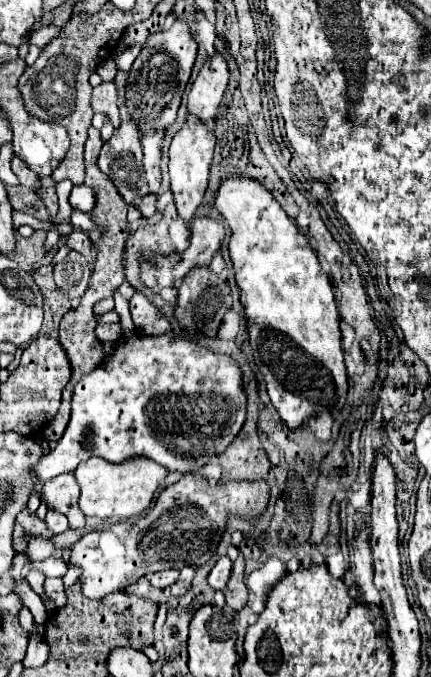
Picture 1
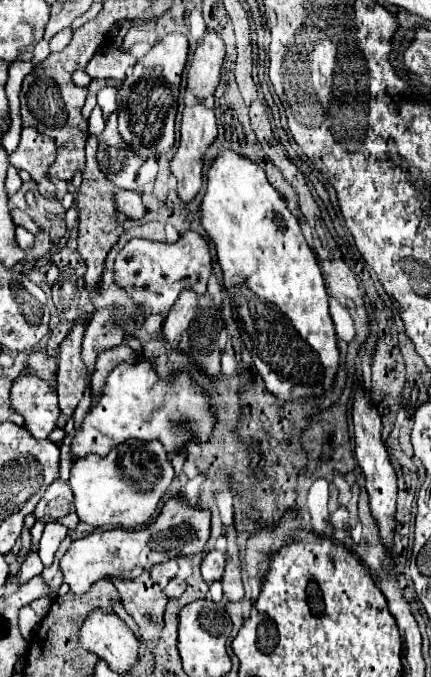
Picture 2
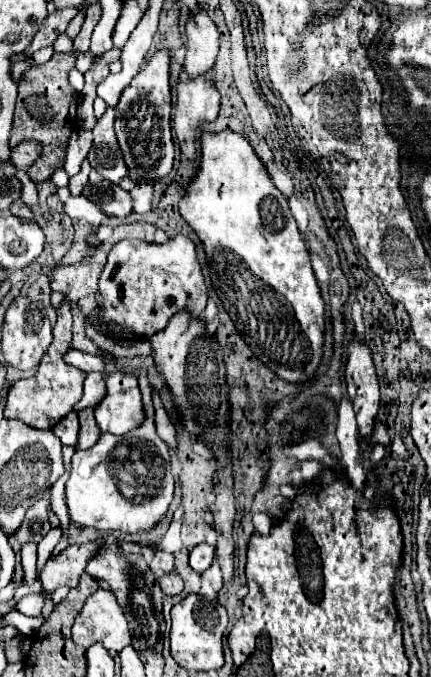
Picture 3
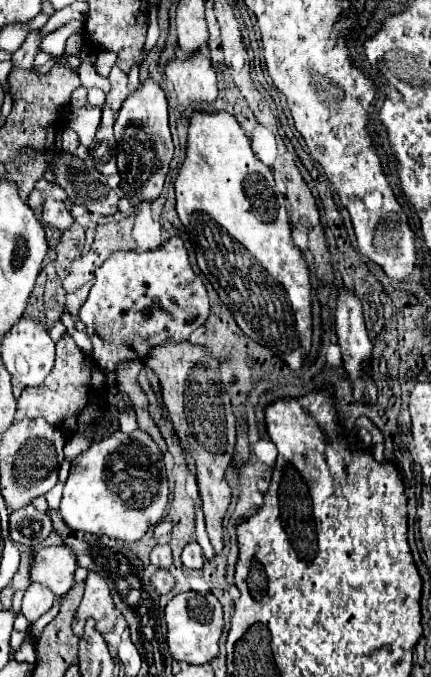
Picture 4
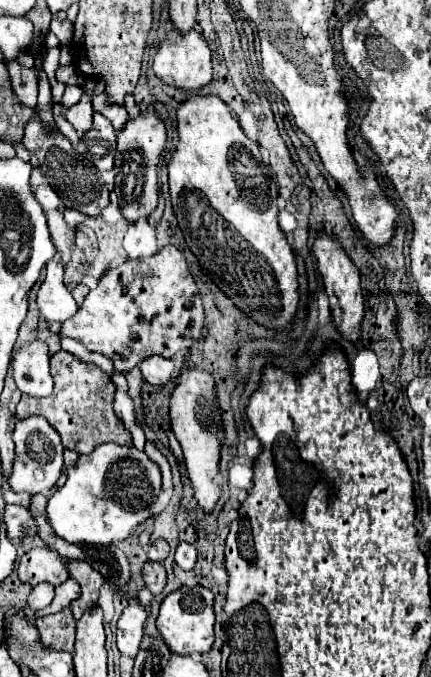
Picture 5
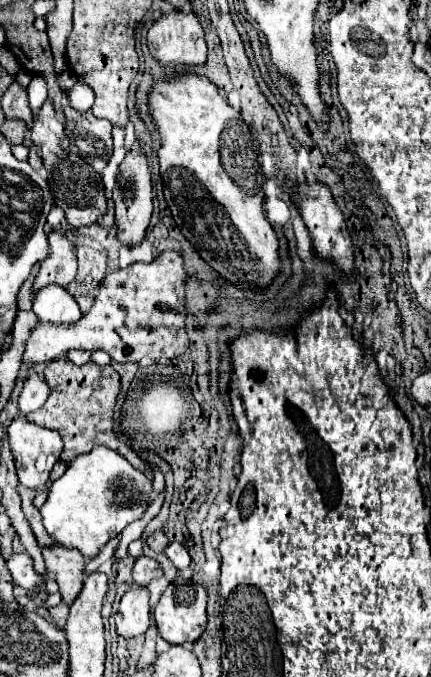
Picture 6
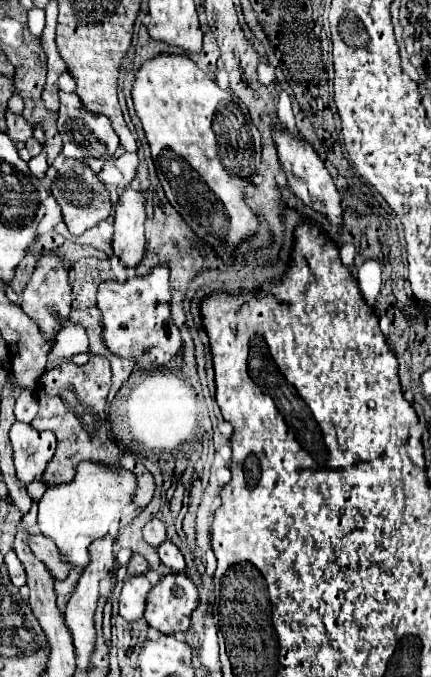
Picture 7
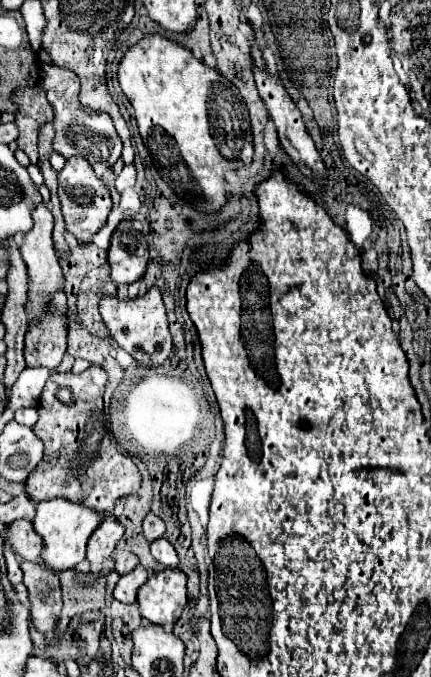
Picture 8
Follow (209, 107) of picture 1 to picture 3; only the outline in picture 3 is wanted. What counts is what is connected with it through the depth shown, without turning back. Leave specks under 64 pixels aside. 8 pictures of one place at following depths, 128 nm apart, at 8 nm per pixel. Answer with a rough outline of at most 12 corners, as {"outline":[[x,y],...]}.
{"outline":[[198,10],[186,24],[190,78],[204,76],[216,62],[220,32]]}

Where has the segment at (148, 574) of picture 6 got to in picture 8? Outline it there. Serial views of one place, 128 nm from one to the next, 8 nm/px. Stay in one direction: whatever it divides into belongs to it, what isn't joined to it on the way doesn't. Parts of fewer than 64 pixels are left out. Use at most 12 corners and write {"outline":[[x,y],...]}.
{"outline":[[118,550],[116,572],[128,574],[140,560],[128,550]]}

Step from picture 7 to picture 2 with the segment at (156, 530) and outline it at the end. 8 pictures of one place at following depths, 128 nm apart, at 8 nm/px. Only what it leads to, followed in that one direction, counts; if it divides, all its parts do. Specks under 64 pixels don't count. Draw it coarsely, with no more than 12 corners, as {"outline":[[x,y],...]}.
{"outline":[[176,560],[150,568],[158,584],[172,580],[178,572]]}

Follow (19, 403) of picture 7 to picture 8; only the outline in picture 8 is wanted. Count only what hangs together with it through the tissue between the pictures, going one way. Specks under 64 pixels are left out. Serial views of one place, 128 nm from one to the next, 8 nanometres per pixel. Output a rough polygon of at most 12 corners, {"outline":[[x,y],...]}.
{"outline":[[36,408],[16,410],[14,420],[32,428],[38,420]]}

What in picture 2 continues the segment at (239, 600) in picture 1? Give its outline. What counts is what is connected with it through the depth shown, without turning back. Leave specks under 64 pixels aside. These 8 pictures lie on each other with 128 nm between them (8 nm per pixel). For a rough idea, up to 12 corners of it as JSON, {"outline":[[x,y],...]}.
{"outline":[[234,526],[226,528],[228,552],[222,578],[224,598],[244,598]]}

